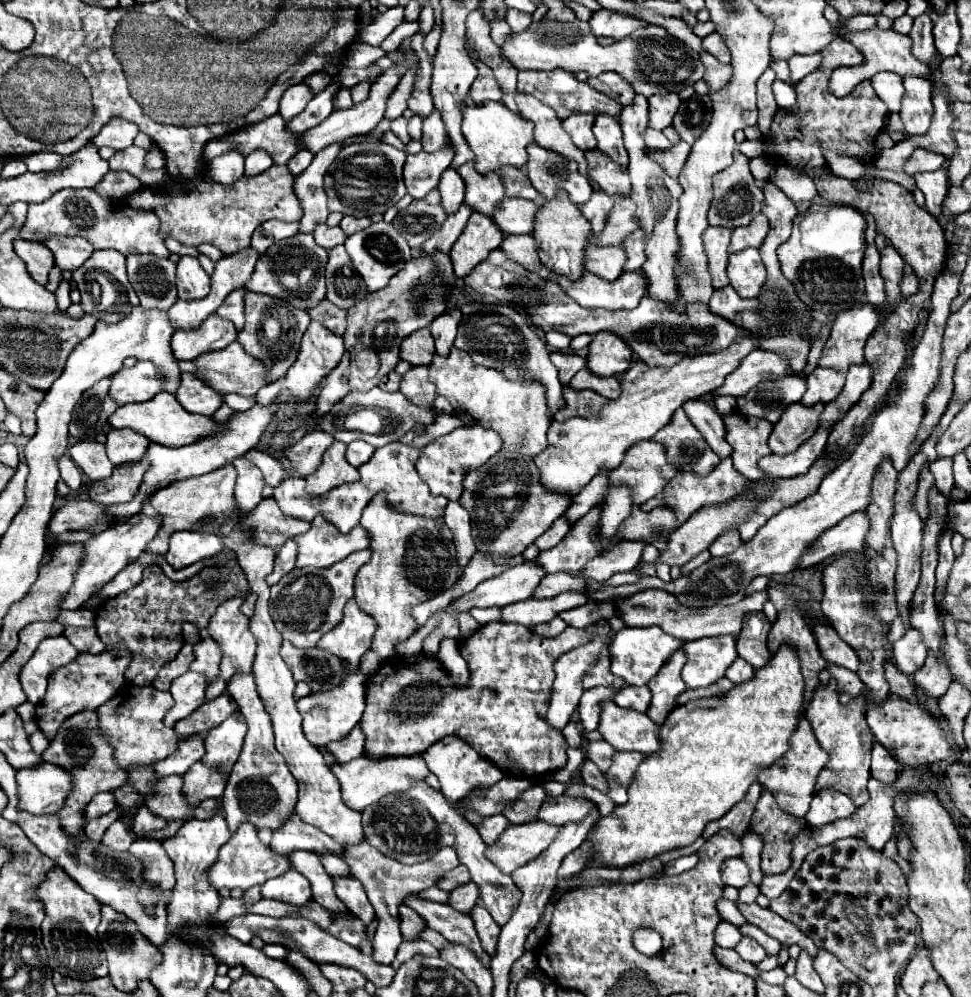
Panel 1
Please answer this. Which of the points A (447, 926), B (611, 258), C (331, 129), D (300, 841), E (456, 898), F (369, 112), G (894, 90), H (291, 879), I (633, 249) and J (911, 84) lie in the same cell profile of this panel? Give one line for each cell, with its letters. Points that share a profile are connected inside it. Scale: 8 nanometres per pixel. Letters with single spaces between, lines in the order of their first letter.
A
B
C F
D
E
G
H
I
J

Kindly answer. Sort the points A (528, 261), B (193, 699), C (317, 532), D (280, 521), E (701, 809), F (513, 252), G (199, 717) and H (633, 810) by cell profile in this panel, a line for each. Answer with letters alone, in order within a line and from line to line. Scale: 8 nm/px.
A F
B
C
D
E H
G

